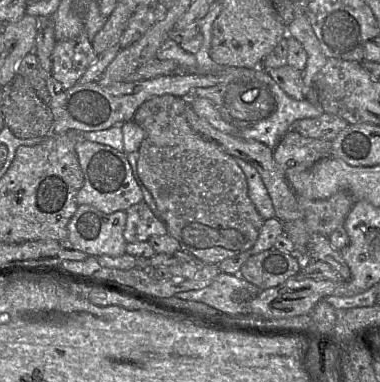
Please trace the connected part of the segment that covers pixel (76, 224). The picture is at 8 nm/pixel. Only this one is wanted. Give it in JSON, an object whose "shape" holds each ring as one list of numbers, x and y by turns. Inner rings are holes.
{"shape":[[88,204,78,205,67,225,67,240,88,256,121,256,127,243,123,236,126,221,125,211,105,214]]}

